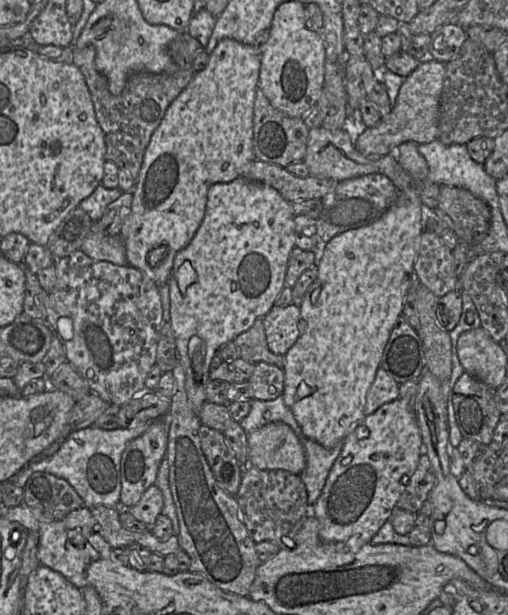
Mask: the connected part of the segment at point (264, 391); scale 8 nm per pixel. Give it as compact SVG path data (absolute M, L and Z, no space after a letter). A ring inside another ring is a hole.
M265 362L255 364L255 369L248 380L253 390L253 399L270 401L275 400L284 391L283 369Z

